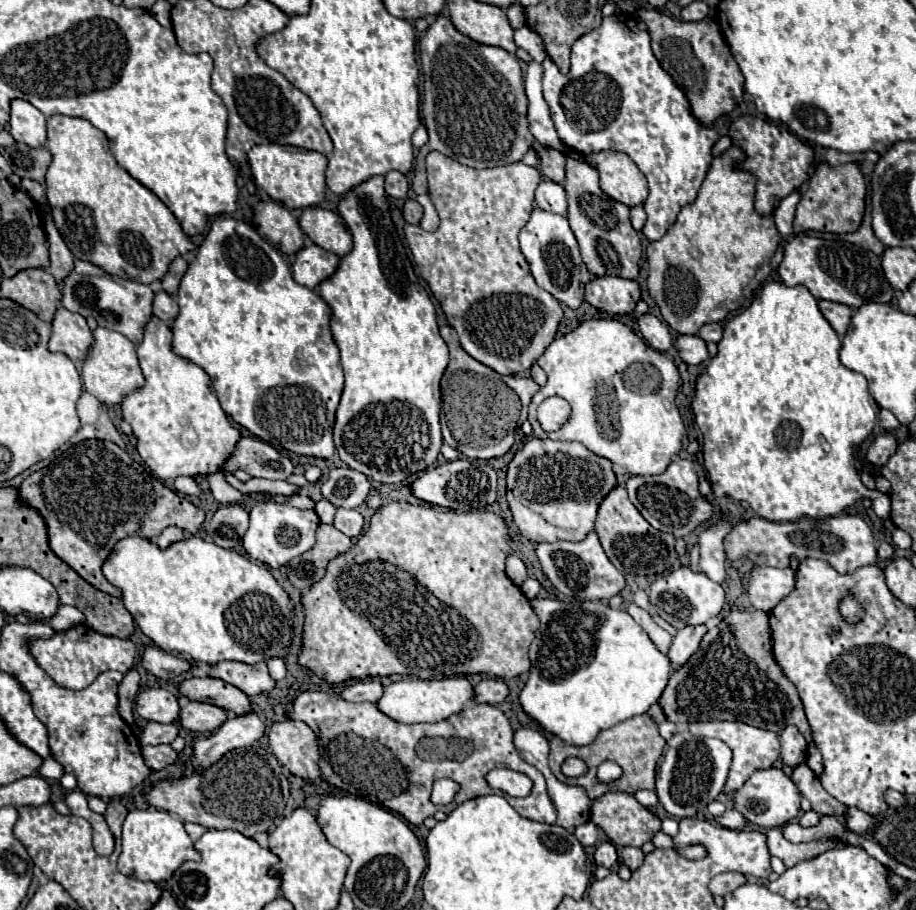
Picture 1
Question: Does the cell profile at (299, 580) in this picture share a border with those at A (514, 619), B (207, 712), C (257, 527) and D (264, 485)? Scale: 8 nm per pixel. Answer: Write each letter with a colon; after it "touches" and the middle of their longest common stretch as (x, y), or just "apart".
A: touches (325, 571)
B: apart
C: touches (306, 550)
D: apart

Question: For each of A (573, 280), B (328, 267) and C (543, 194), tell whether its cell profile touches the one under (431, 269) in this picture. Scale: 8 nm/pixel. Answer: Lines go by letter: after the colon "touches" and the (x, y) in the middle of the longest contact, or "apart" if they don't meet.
A: touches (528, 264)
B: apart
C: touches (534, 192)

